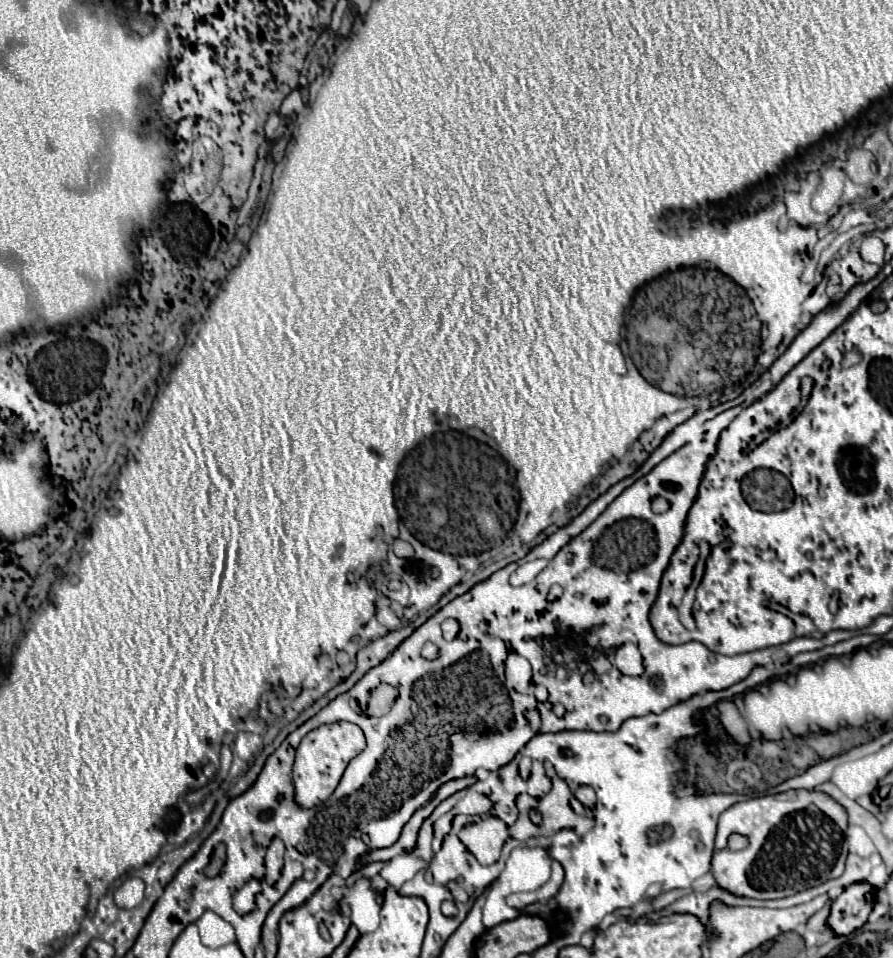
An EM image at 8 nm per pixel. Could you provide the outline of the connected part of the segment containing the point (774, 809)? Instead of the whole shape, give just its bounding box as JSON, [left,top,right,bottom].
[713,790,847,898]

